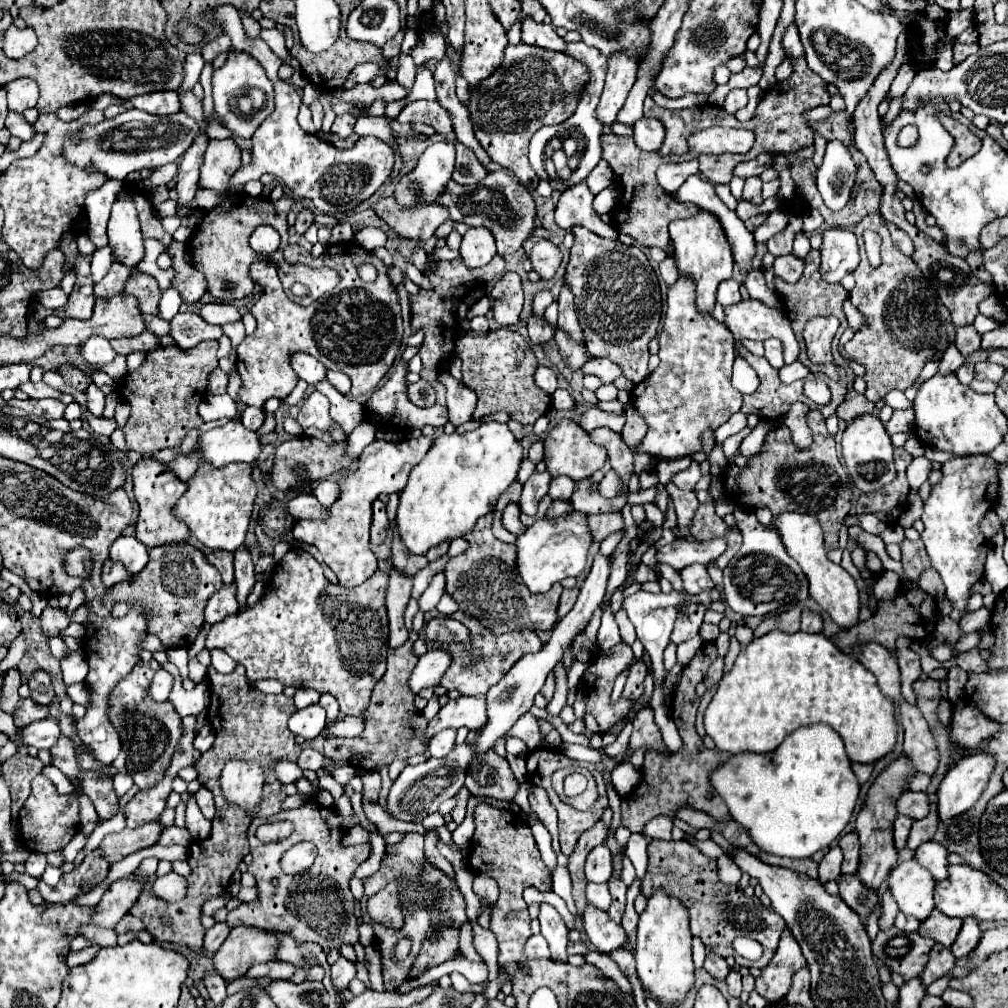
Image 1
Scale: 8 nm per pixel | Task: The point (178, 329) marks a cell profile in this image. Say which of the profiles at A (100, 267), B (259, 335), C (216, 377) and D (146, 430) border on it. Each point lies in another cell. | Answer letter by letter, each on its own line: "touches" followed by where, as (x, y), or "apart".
A: apart
B: apart
C: apart
D: touches (196, 344)

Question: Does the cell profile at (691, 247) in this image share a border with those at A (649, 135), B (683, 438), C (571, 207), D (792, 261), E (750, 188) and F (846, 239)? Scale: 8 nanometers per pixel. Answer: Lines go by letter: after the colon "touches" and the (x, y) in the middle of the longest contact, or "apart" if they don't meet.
A: apart
B: touches (695, 293)
C: apart
D: apart
E: apart
F: apart

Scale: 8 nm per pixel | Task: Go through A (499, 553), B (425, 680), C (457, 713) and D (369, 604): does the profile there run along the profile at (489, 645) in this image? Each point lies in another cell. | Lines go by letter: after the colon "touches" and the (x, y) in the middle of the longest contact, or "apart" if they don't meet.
A: touches (491, 630)
B: touches (450, 664)
C: touches (473, 695)
D: apart

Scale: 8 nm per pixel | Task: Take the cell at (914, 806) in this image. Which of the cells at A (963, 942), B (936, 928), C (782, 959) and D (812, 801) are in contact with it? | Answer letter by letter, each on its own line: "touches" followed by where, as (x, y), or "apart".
A: apart
B: apart
C: apart
D: apart

